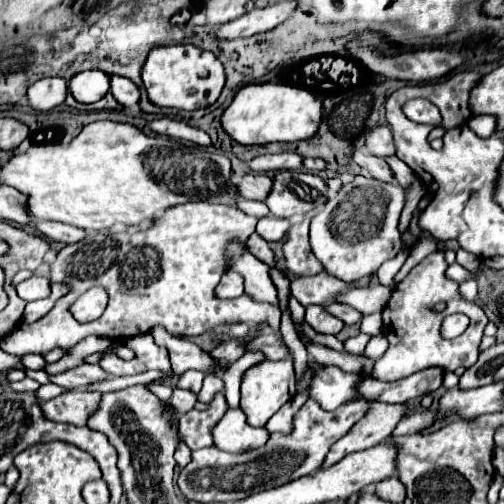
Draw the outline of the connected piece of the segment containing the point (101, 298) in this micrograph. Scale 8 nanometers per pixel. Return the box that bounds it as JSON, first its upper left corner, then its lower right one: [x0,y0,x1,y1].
[73,287,108,323]

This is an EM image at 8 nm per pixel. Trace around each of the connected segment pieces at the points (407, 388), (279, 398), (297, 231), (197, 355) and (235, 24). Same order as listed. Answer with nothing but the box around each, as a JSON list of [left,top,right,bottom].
[[359,367,443,403],[241,359,295,427],[283,221,325,277],[151,327,211,379],[217,1,297,39]]

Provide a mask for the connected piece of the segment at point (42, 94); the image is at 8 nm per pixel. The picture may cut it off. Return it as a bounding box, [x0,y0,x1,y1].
[27,77,67,111]

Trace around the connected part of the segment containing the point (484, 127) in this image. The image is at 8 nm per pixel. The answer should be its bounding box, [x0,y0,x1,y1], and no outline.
[469,115,497,137]

